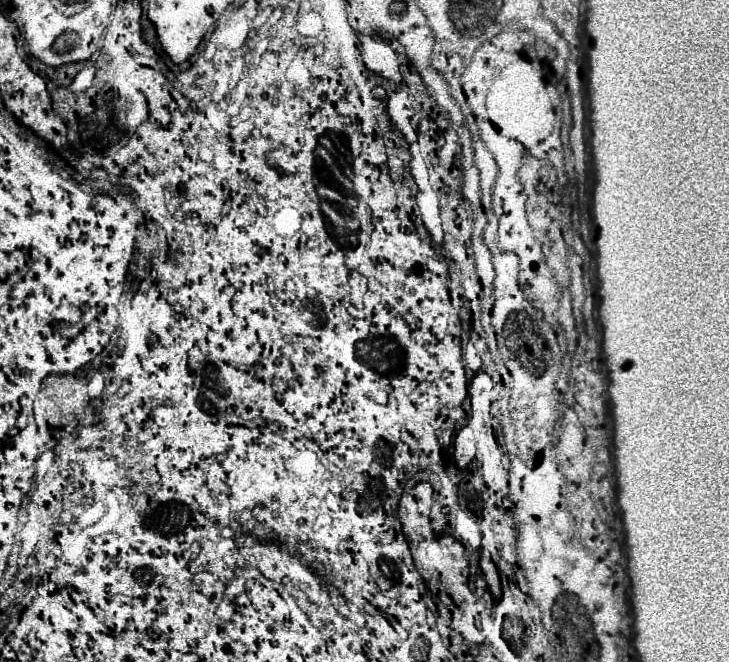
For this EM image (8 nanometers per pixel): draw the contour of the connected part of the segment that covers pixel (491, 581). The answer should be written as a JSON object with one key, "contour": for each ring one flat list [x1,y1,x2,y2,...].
{"contour":[[482,550,482,554,480,554,480,568,482,568,482,576,486,580,488,592,492,594,494,600,500,600,500,596,502,596,502,578,500,578,500,570,492,562,488,550]]}

